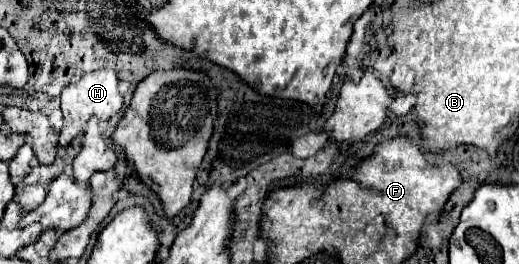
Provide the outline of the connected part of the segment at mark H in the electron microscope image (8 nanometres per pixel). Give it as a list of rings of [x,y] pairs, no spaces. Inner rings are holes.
[[[98,69],[92,73],[84,73],[80,77],[80,81],[70,83],[68,87],[64,87],[62,91],[62,113],[64,113],[64,127],[62,127],[62,141],[60,145],[66,147],[70,145],[70,141],[82,133],[86,121],[96,115],[100,119],[108,119],[112,115],[116,115],[124,105],[124,97],[118,91],[118,73],[114,69]]]

